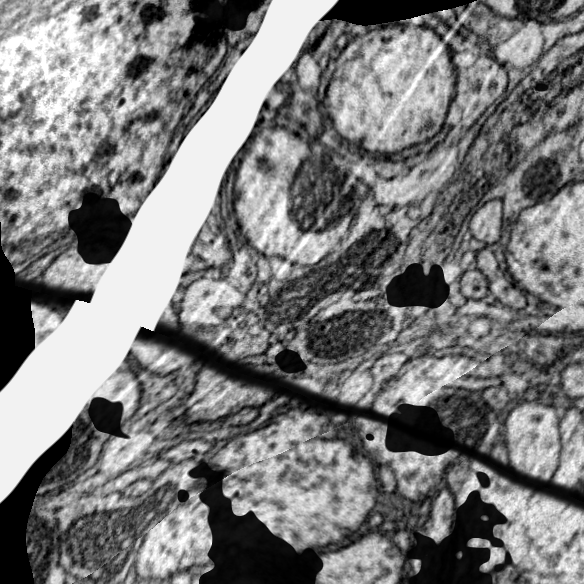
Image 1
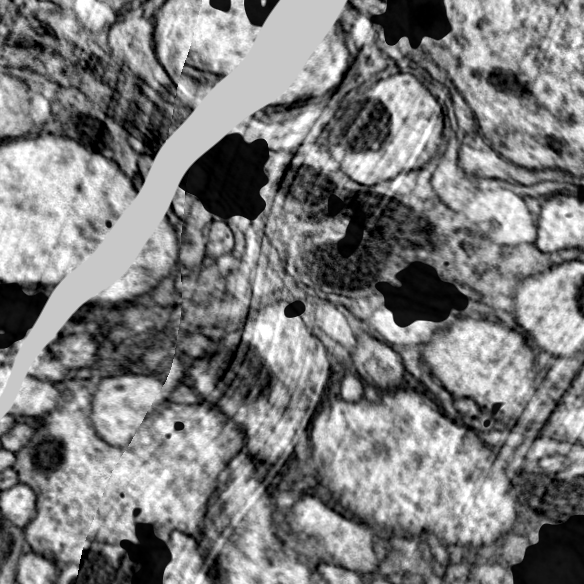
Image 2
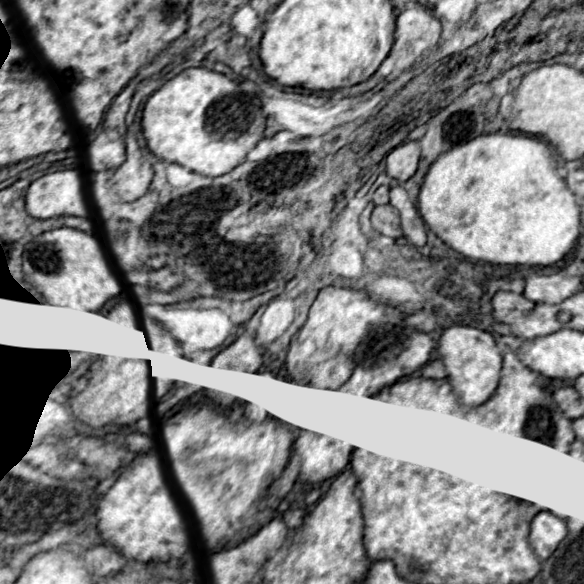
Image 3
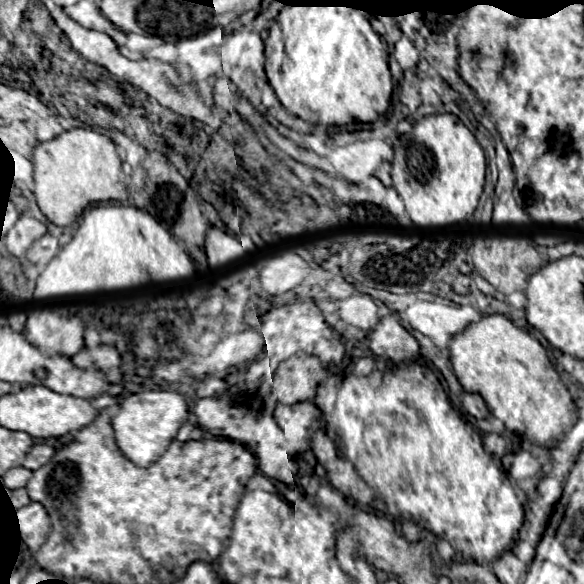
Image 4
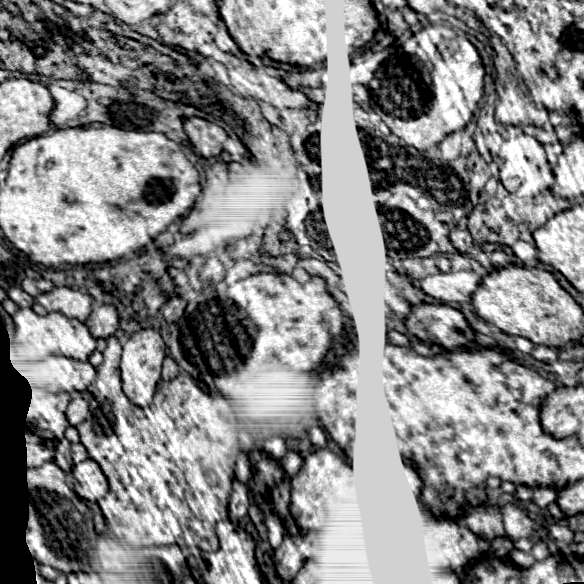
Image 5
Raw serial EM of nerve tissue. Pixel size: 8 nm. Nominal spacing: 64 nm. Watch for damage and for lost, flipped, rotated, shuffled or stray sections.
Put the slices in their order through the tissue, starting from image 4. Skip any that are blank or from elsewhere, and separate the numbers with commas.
4, 3, 2, 1, 5

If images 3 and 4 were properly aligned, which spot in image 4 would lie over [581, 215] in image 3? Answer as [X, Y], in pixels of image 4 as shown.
[32, 288]

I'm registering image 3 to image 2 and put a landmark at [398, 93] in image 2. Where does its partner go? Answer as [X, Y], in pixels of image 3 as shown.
[200, 87]

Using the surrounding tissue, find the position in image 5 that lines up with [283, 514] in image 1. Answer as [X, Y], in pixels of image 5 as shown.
[446, 436]

